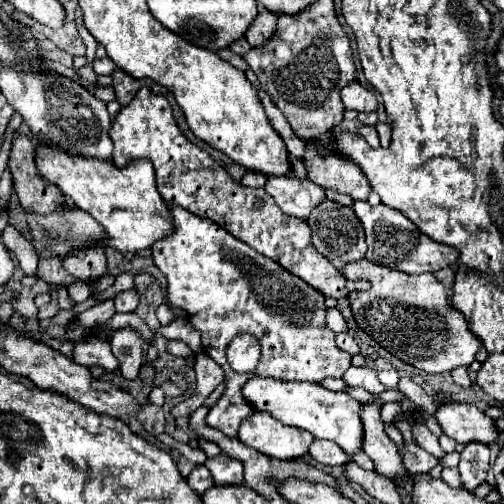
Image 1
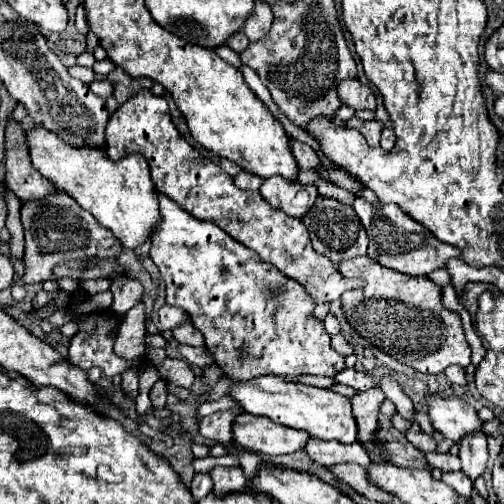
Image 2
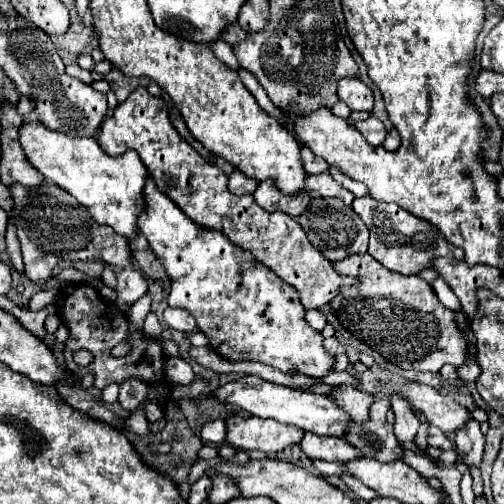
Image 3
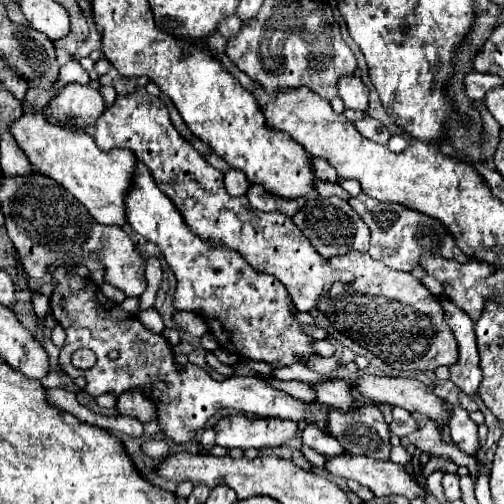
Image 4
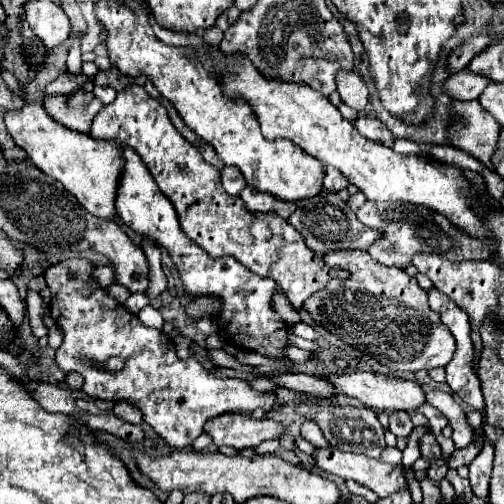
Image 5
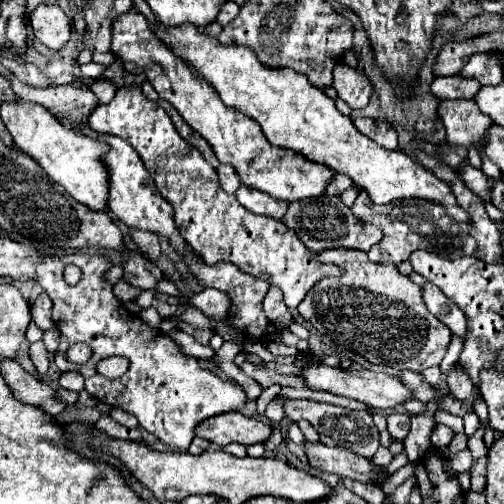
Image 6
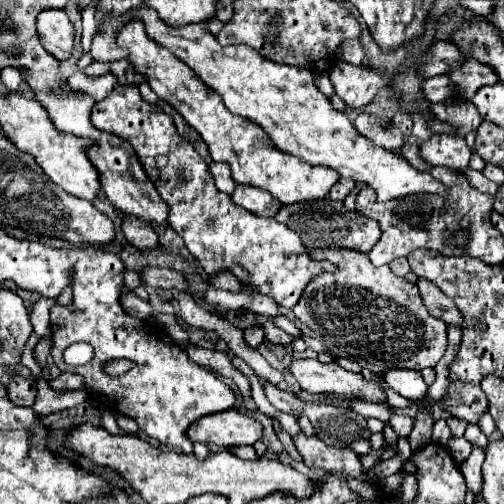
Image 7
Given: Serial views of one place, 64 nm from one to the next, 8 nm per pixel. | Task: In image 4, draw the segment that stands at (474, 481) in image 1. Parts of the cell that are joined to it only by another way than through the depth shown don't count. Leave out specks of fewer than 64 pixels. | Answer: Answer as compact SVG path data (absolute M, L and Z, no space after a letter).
M448 404L448 408L452 410L452 420L448 426L450 426L450 436L452 436L454 444L468 456L476 456L478 448L480 448L478 424L468 416L468 412L464 408L452 406L452 404Z

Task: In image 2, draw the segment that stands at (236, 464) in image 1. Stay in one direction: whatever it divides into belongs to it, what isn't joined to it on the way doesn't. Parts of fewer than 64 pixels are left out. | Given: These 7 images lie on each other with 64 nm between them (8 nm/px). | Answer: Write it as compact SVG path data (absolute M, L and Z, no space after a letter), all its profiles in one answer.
M214 466L210 476L214 480L216 494L240 492L246 488L246 478L244 478L240 466Z

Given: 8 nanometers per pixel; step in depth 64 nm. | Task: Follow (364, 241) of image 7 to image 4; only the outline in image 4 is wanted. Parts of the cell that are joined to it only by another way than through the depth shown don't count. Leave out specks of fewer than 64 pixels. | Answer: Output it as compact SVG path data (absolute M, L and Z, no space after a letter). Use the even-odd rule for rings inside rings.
M316 180L314 188L322 198L320 196L308 198L306 206L292 218L294 224L304 232L304 236L312 242L312 246L326 260L330 260L332 256L342 256L342 254L352 252L352 250L366 252L368 242L370 242L370 232L368 232L368 226L362 222L362 218L350 208L350 204L348 204L350 194L344 188L340 188L338 184L328 184L328 182L322 182L322 180ZM328 196L332 196L332 198L328 198ZM334 196L338 196L338 198L334 198Z

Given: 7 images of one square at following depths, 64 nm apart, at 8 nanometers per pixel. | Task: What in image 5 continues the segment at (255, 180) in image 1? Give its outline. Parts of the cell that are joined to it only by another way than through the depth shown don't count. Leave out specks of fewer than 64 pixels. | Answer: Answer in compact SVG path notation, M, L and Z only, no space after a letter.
M224 166L224 168L222 168L222 186L224 186L224 190L226 190L228 194L238 196L238 192L244 190L246 180L244 180L244 176L242 176L242 172L240 172L238 168L234 168L234 166Z

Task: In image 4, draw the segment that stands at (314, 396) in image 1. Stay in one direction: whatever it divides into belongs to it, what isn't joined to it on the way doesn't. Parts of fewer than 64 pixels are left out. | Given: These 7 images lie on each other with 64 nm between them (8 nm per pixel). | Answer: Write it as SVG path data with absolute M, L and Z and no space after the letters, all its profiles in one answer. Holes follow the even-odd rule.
M72 264L58 266L52 274L52 278L58 280L58 286L54 288L50 298L52 314L56 322L62 324L66 330L66 342L60 350L58 362L70 378L84 376L88 380L86 390L92 396L100 396L104 392L114 392L118 396L124 390L140 388L144 396L148 396L156 404L156 418L160 420L162 430L168 434L170 440L178 444L192 440L196 430L200 430L204 422L220 408L234 408L256 416L274 416L282 420L292 420L296 424L306 422L328 432L328 404L320 404L318 400L304 402L292 398L290 394L272 388L266 380L260 380L256 376L232 376L228 380L214 382L206 374L206 370L200 370L194 364L186 364L184 370L178 370L172 358L170 344L164 340L164 336L148 332L140 324L140 320L134 318L134 314L128 314L126 310L122 310L120 304L108 300L92 280L66 276L68 266ZM78 348L90 348L96 354L98 362L88 370L74 368L70 356ZM112 350L120 352L118 360L108 358Z

